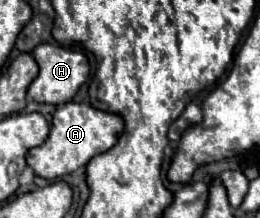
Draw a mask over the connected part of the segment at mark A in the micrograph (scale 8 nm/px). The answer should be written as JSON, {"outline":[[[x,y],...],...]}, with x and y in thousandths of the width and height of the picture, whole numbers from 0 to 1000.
{"outline":[[[254,468],[215,495],[208,550],[200,550],[200,596],[192,596],[177,651],[123,679],[100,716],[100,743],[131,780],[138,807],[177,817],[177,826],[215,826],[215,817],[238,817],[238,807],[331,761],[346,743],[346,725],[362,725],[369,706],[423,688],[454,651],[469,606],[477,606],[469,532],[454,532],[438,514],[377,505],[377,495],[362,495],[346,477],[315,477],[315,468]]]}

